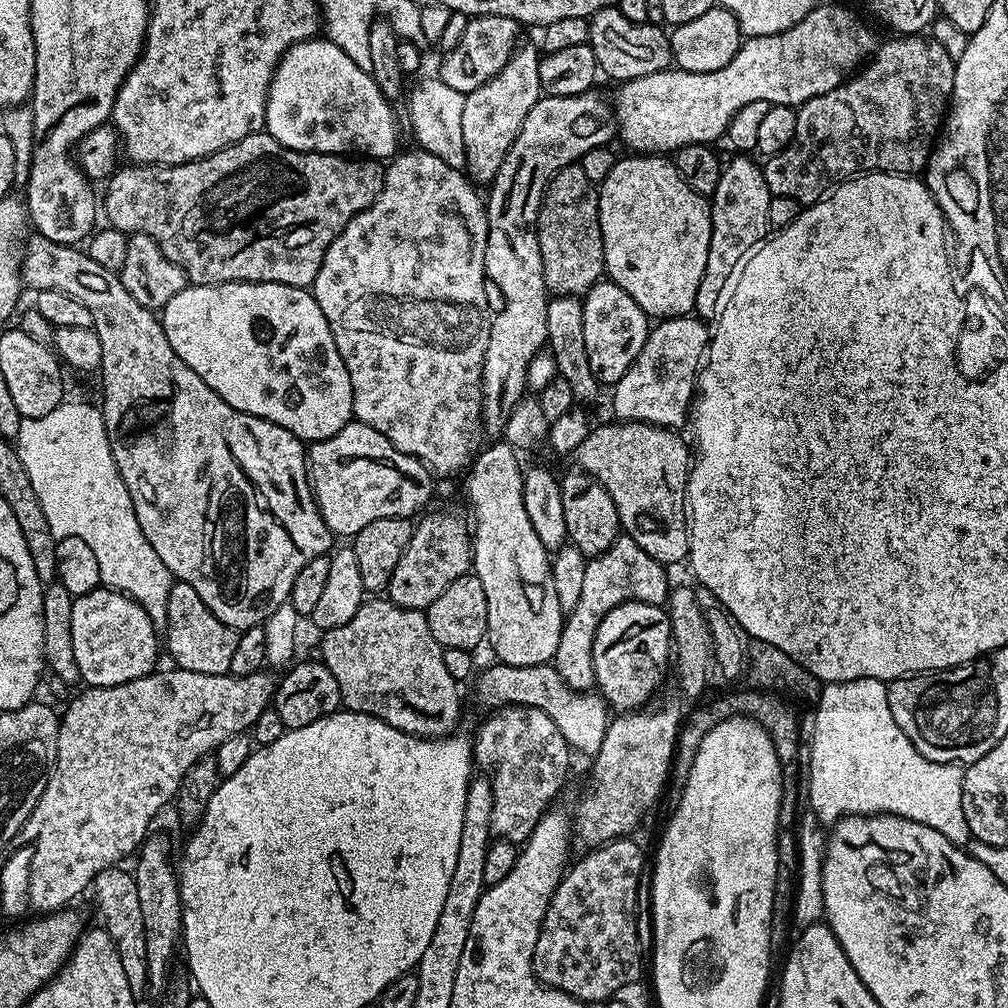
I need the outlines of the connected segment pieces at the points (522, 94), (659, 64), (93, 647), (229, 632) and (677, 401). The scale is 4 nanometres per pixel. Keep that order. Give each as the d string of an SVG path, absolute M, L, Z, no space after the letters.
M521 43L510 58L510 62L506 62L506 66L502 66L502 70L498 70L494 78L490 78L482 86L478 86L478 90L467 93L464 97L462 106L462 146L466 150L464 168L477 185L491 185L514 138L518 138L518 130L522 130L522 122L526 122L526 114L530 114L530 110L541 98L538 66L542 56L537 45L532 44Z
M616 6L595 12L588 20L587 44L594 50L597 69L603 75L605 72L610 79L616 80L615 82L665 71L672 64L672 42L669 33L659 23L657 24L630 22L630 18L625 18Z
M103 586L90 590L90 594L82 594L72 601L70 614L70 630L74 642L74 662L78 662L80 679L85 685L94 687L114 687L142 678L153 671L156 664L156 632L157 625L152 623L150 614L137 600L131 600L123 592Z
M173 583L170 598L166 602L166 630L168 630L168 652L177 669L197 671L198 674L222 675L230 673L230 657L238 647L240 632L226 626L198 598L194 586Z
M695 315L673 316L659 321L651 329L642 346L642 354L634 358L630 370L611 389L612 412L617 421L633 420L656 424L660 428L683 429L694 404L698 373L706 356L710 328Z

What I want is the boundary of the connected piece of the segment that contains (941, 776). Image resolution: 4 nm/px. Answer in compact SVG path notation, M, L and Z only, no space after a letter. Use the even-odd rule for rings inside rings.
M867 676L857 680L838 680L823 685L819 703L815 705L816 721L812 724L812 749L808 752L808 804L824 826L831 826L845 816L909 816L922 822L954 845L969 843L966 814L962 814L964 768L958 764L939 764L928 760L906 738L890 714L888 684Z

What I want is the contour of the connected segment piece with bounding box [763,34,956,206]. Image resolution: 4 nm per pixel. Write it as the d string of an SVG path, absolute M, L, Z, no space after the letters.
M900 34L896 40L888 40L879 45L876 51L872 53L870 59L855 74L848 77L843 84L840 84L834 90L826 94L818 94L818 98L810 98L806 103L796 108L796 139L786 146L776 156L767 157L763 165L766 186L771 190L773 196L782 198L794 198L802 206L816 203L817 200L823 200L826 193L843 184L845 180L853 179L861 174L869 172L890 172L893 174L916 174L927 165L934 147L934 141L942 128L942 121L946 116L946 109L949 107L952 98L952 87L954 86L954 74L956 73L955 59L946 54L946 46L942 46L935 38L927 38L920 34Z

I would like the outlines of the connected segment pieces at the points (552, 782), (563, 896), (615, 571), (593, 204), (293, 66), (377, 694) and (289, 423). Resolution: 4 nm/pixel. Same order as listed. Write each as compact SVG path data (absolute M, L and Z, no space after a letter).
M509 704L507 706L501 706L488 716L484 720L484 725L477 730L476 736L474 735L474 756L477 761L480 760L496 760L496 773L491 773L490 779L492 781L493 788L493 809L490 815L489 830L493 837L509 840L514 845L523 845L524 841L528 839L528 835L534 830L534 826L538 826L538 822L543 818L545 812L549 811L553 807L552 799L560 792L560 787L564 784L564 779L568 776L568 752L570 753L570 740L558 725L552 721L552 716L548 712L544 712L543 707L529 708L526 704Z
M632 838L611 840L599 848L585 851L585 856L565 871L550 898L532 959L536 977L549 988L562 990L575 1000L603 1002L613 999L622 986L641 979L640 944L636 941L636 891L644 872L644 852L634 841Z
M626 534L616 537L616 541L602 554L591 557L586 566L582 581L582 594L574 608L566 613L562 634L558 638L558 650L554 657L556 673L564 679L565 685L572 690L588 690L595 685L594 658L592 646L594 634L602 618L623 604L637 600L643 604L663 605L670 591L665 565L659 564L634 538Z
M580 163L568 164L548 181L536 223L542 270L552 296L583 297L605 275L604 243L600 229L600 193L586 178Z
M303 40L278 62L264 111L264 128L295 152L355 154L377 162L397 155L393 105L380 93L371 72L363 72L333 40Z
M368 598L350 622L329 628L321 636L319 659L334 674L345 709L377 716L411 736L443 738L455 729L452 727L460 716L461 685L446 671L446 662L442 662L444 649L430 634L428 617L421 609L403 608L387 598Z
M235 280L229 284L192 284L187 287L181 292L174 293L173 296L171 293L164 301L162 309L164 333L174 354L178 354L178 358L182 358L182 362L186 362L186 366L190 366L190 370L194 370L194 374L198 374L198 378L202 378L202 382L206 382L206 386L210 386L210 390L214 390L227 404L234 406L234 410L274 422L286 430L290 430L295 439L305 442L319 442L330 438L334 434L338 434L338 430L342 430L353 419L350 374L338 354L326 318L308 288L295 288L274 282L252 284L249 280Z

